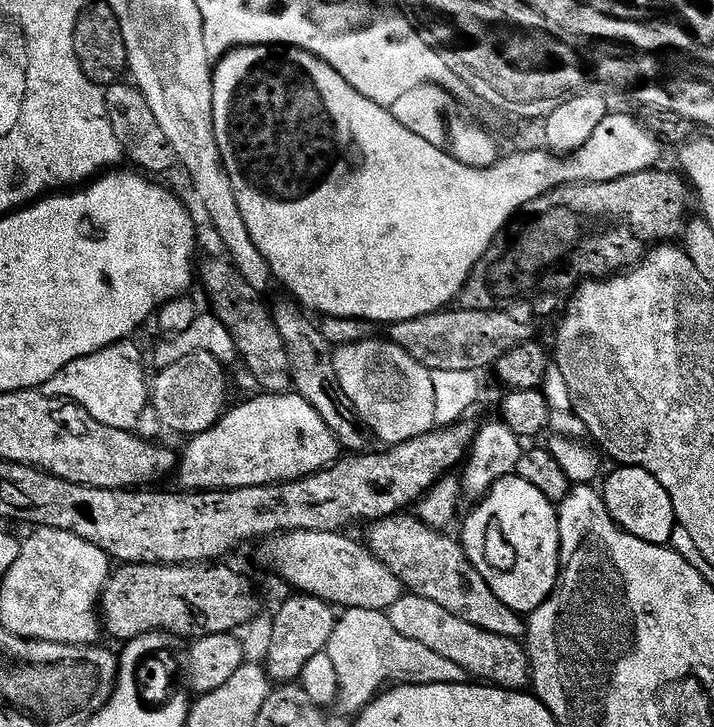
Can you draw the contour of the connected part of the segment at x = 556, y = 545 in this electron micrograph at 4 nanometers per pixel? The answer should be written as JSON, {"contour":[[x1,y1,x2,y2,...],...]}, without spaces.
{"contour":[[515,474,502,478,492,487,487,496,475,505,476,508,464,520,462,543,464,553,470,558,474,570,482,574,486,586,498,594,498,598,510,610,531,614,552,597,552,591,560,582,562,553,560,550,560,513,557,505,551,504,535,486,530,486]]}

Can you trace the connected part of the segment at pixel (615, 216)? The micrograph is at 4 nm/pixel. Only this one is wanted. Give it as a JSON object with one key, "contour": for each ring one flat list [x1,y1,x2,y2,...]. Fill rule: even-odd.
{"contour":[[649,170,647,172,635,172,629,176,623,176,617,180,610,182,589,182,589,184,565,184,558,188,553,188,544,196,539,196,534,203,529,204,526,209,528,216,521,215,519,218,513,218,508,221,508,225,503,232,496,237,496,240,486,250,486,254,476,264,476,268,470,274,470,278,464,283,458,297,459,307,466,310,486,310,487,312,498,312,501,310,511,309,512,303,519,296,527,296,532,298,539,293,553,292,560,294,568,294,573,291,581,282,587,281,589,278,611,278,617,274,623,273,625,270,631,270,648,255,653,246,659,245,661,242,676,242,684,235,686,221,689,219,688,213,688,196,690,200,690,185,679,171,660,172,661,170]]}

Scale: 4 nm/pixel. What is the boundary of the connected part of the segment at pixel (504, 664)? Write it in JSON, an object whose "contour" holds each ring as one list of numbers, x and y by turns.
{"contour":[[411,594,400,596,398,602,388,608,387,614,398,634,406,634,406,638,414,638,414,642,430,646,430,650,442,654,442,658,450,658,450,662,462,666,462,670,466,670,473,681,513,690,529,687,532,661,528,658,527,647,520,640,502,638,502,634,490,634,490,630,482,630,482,626,454,618,454,614,450,614,450,610,438,602]]}

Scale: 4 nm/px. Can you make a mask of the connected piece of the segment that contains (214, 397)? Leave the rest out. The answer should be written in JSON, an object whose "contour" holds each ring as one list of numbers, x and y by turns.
{"contour":[[194,353,157,371,150,384,150,404,156,416,172,432,191,438,205,432,219,422,226,411,228,376,225,365,208,353]]}

